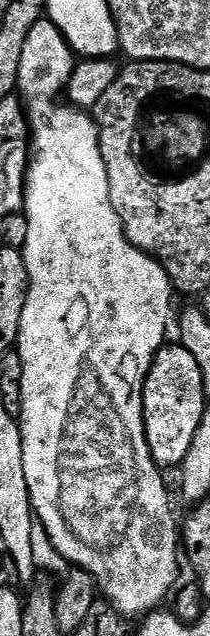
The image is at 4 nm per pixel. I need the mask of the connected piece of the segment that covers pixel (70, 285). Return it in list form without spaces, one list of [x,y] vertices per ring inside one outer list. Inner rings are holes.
[[[48,19],[38,21],[24,42],[17,88],[17,92],[28,106],[28,137],[32,142],[29,146],[30,168],[26,171],[24,206],[28,219],[28,243],[24,252],[30,290],[24,303],[24,315],[20,319],[16,346],[16,351],[24,363],[20,418],[24,479],[28,479],[30,507],[34,510],[37,524],[46,529],[50,542],[55,545],[59,555],[69,561],[71,566],[92,574],[98,582],[101,596],[123,617],[142,619],[155,612],[166,596],[171,596],[175,588],[174,580],[178,577],[178,561],[180,565],[180,525],[179,522],[174,522],[174,513],[170,510],[172,496],[166,488],[163,470],[150,454],[142,414],[142,388],[146,376],[152,367],[154,356],[167,340],[166,324],[170,321],[172,286],[170,276],[159,261],[137,249],[126,238],[124,227],[108,195],[108,167],[104,167],[100,151],[97,121],[89,112],[69,103],[57,105],[54,102],[54,96],[69,86],[75,64],[76,54],[58,28]],[[74,381],[80,381],[80,395],[110,395],[108,407],[118,409],[118,417],[122,425],[126,425],[126,431],[132,435],[132,443],[136,449],[142,503],[138,503],[136,513],[130,513],[126,529],[114,541],[116,549],[112,549],[112,553],[108,553],[106,557],[94,555],[82,545],[76,545],[76,541],[64,529],[64,509],[62,505],[56,505],[58,477],[54,469],[54,459]]]

